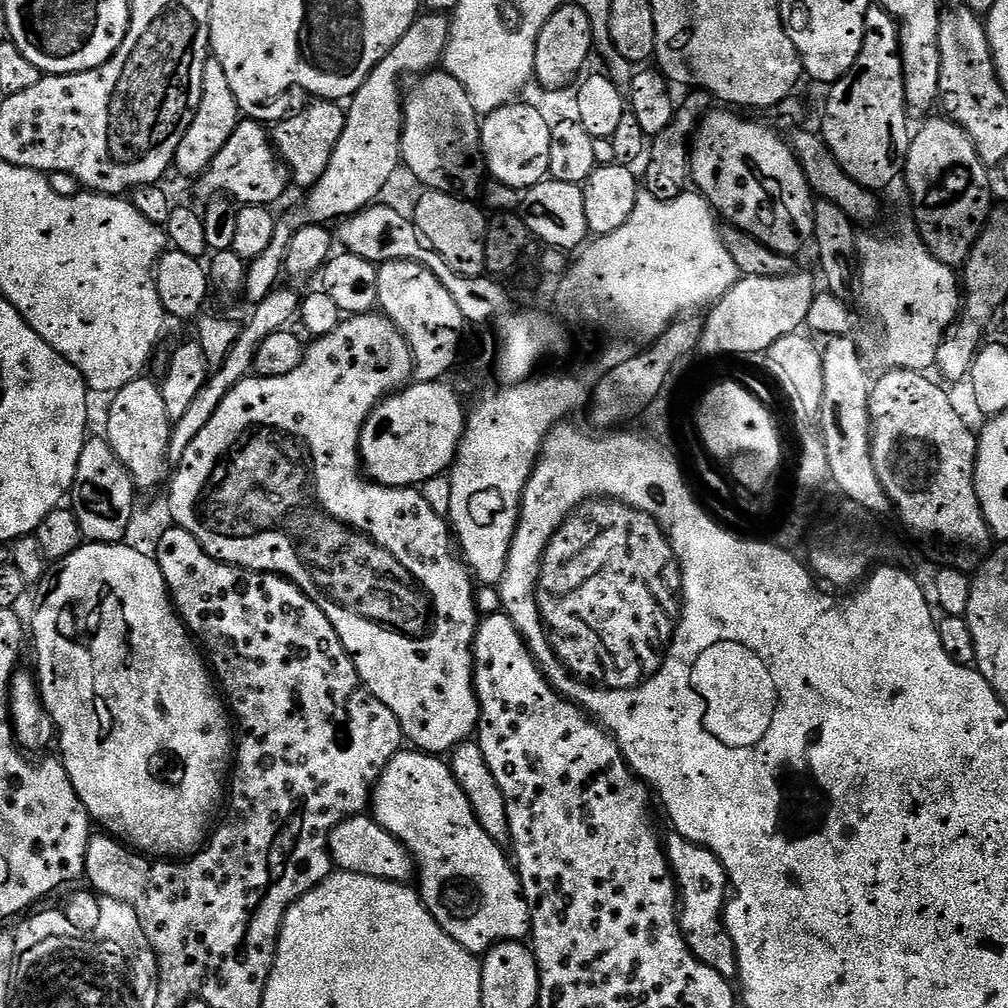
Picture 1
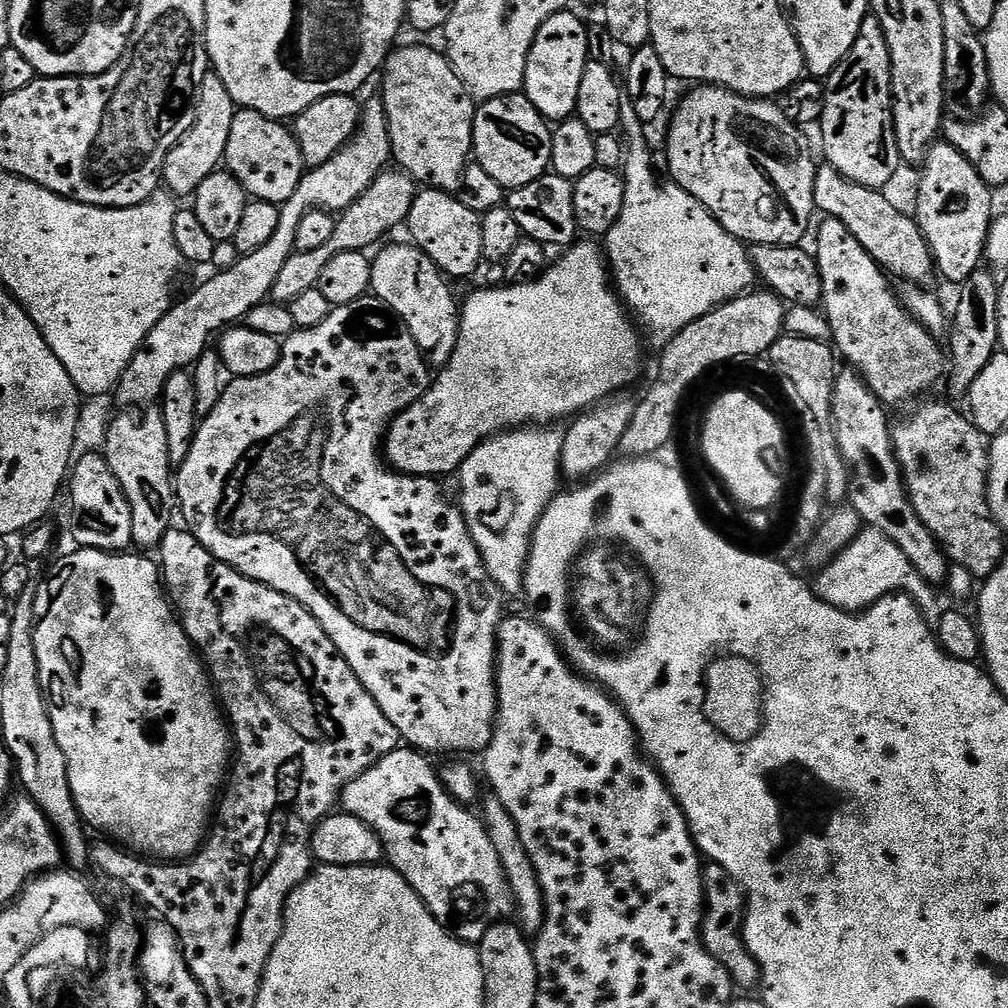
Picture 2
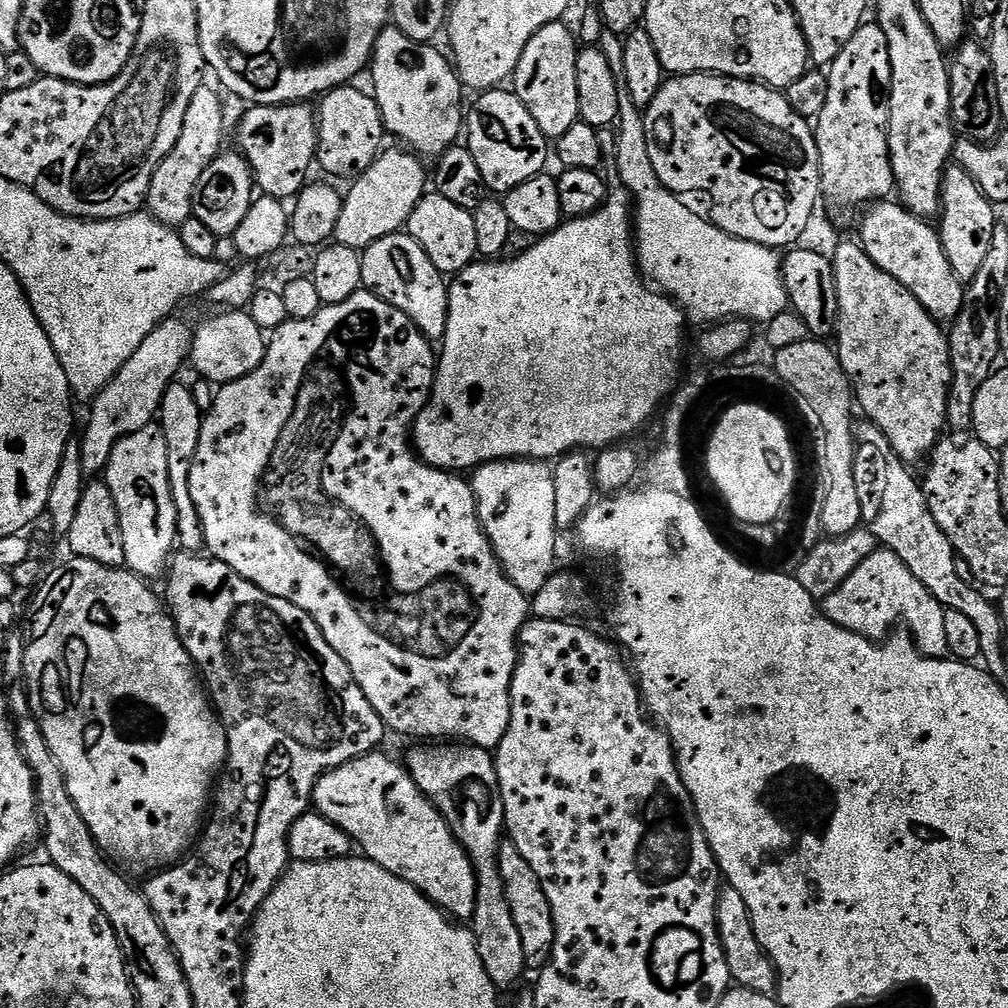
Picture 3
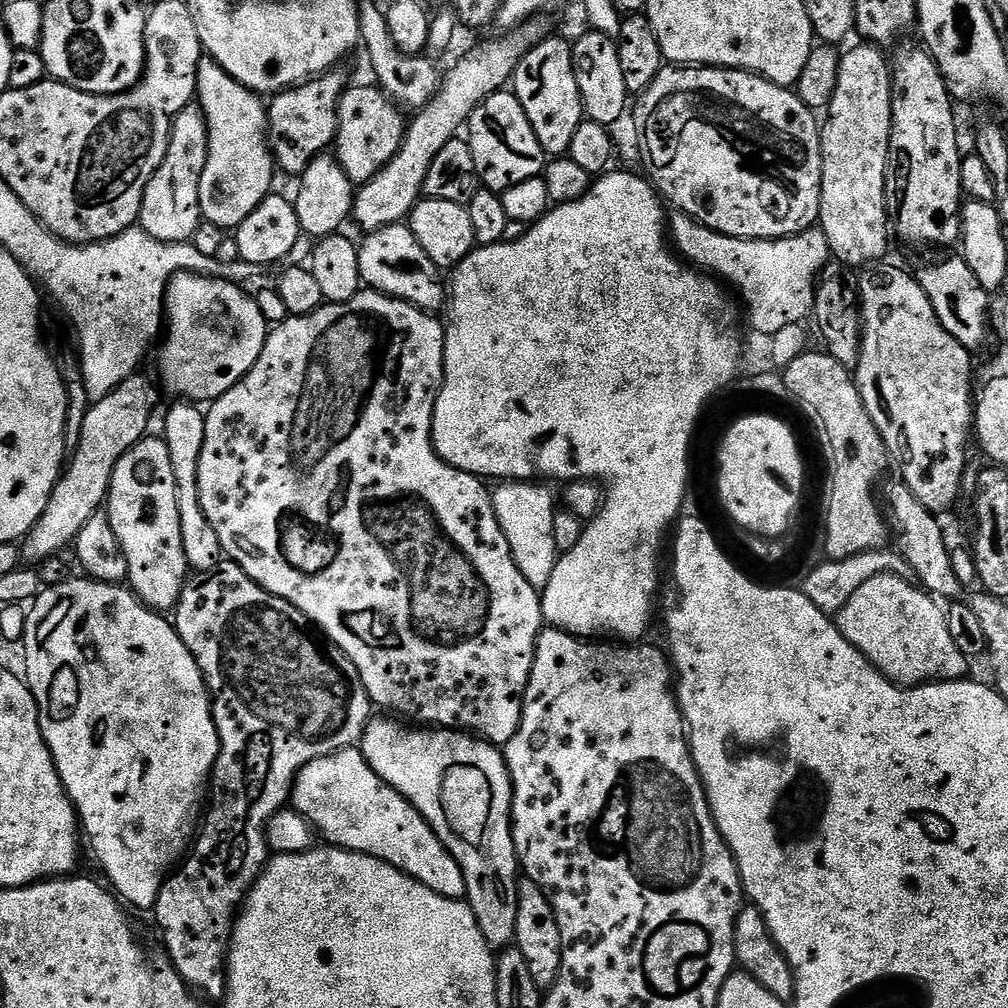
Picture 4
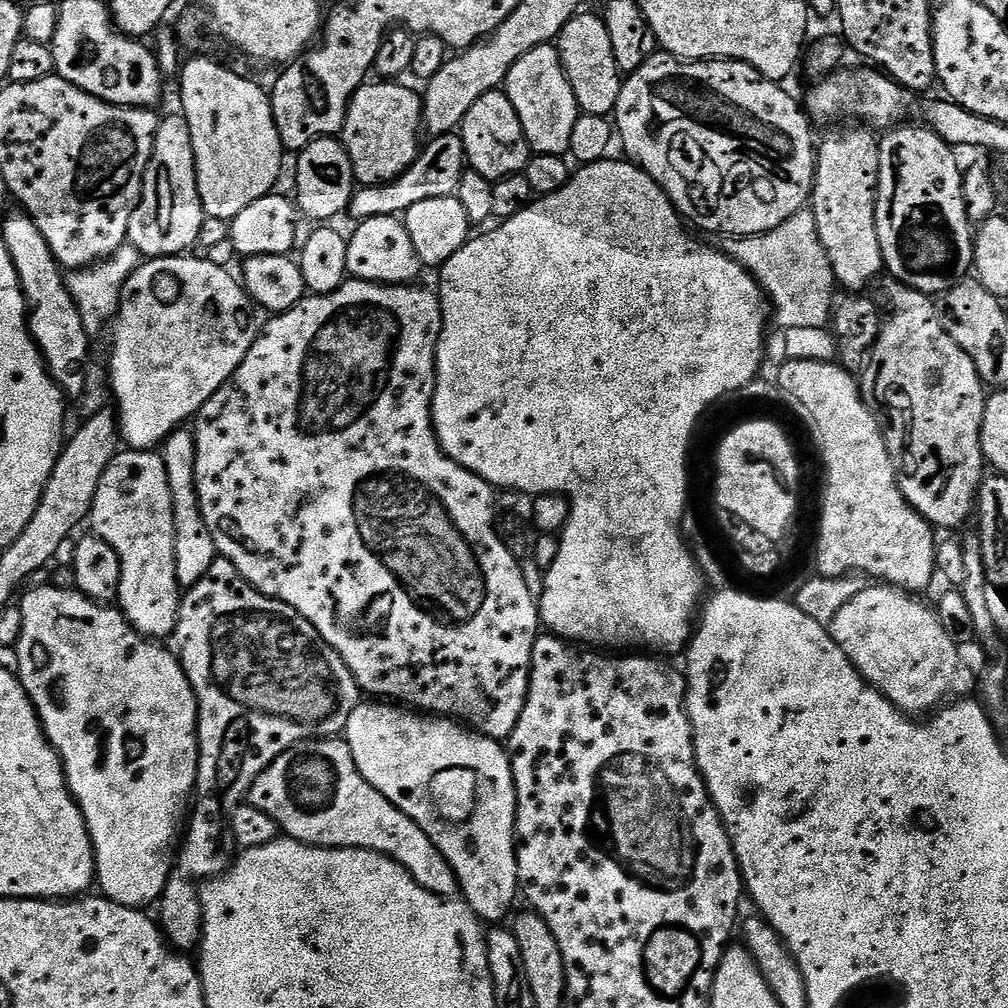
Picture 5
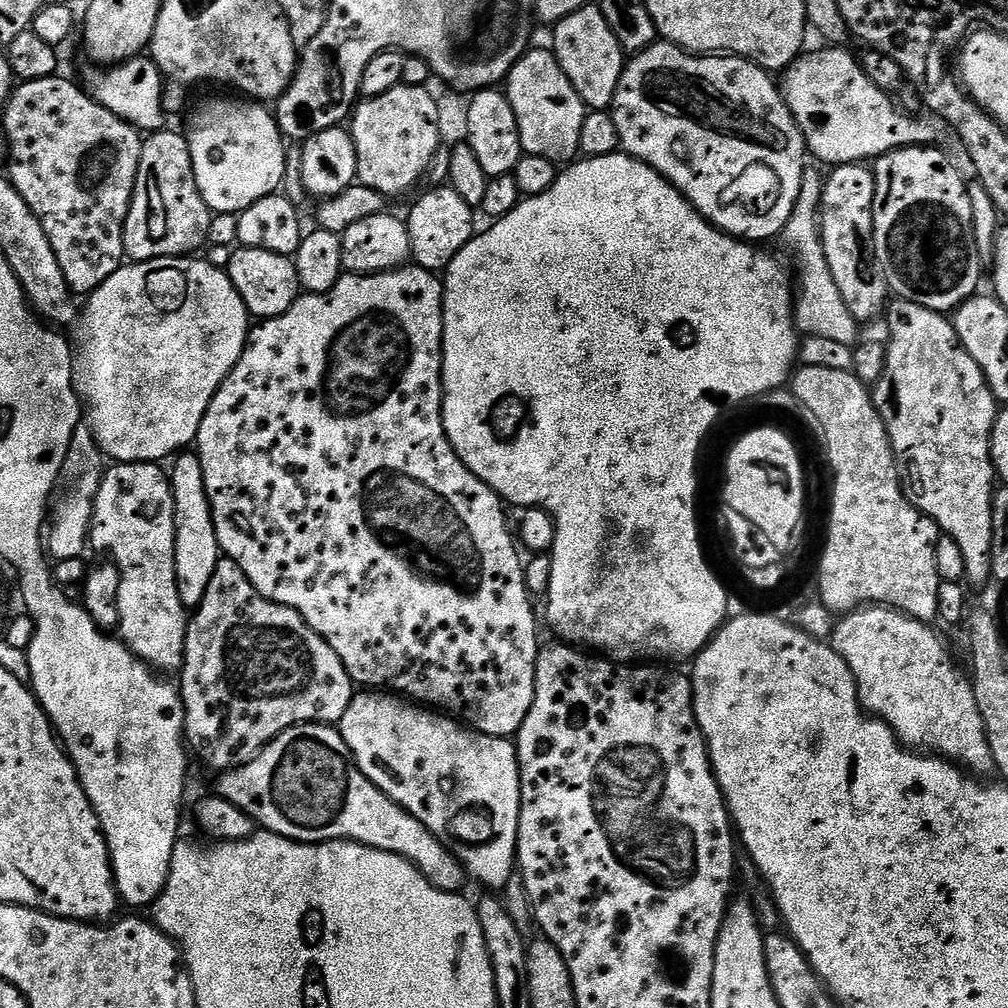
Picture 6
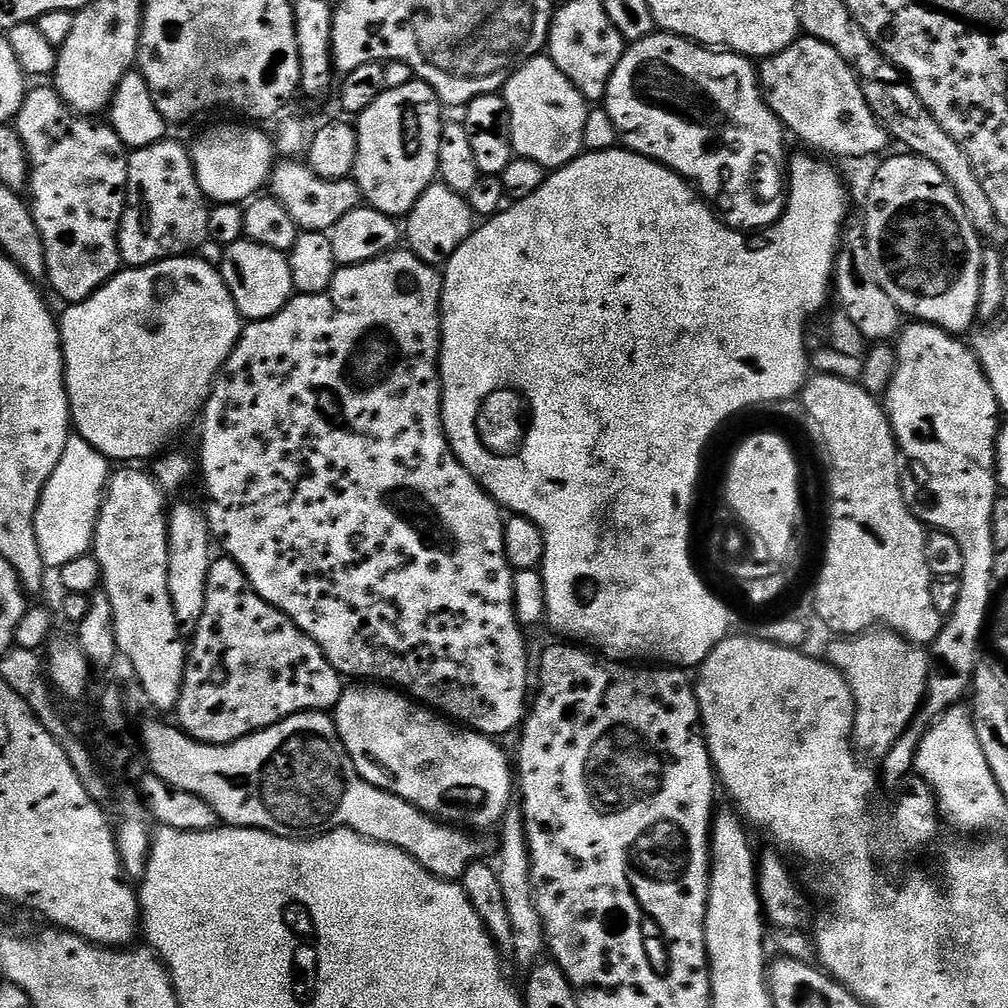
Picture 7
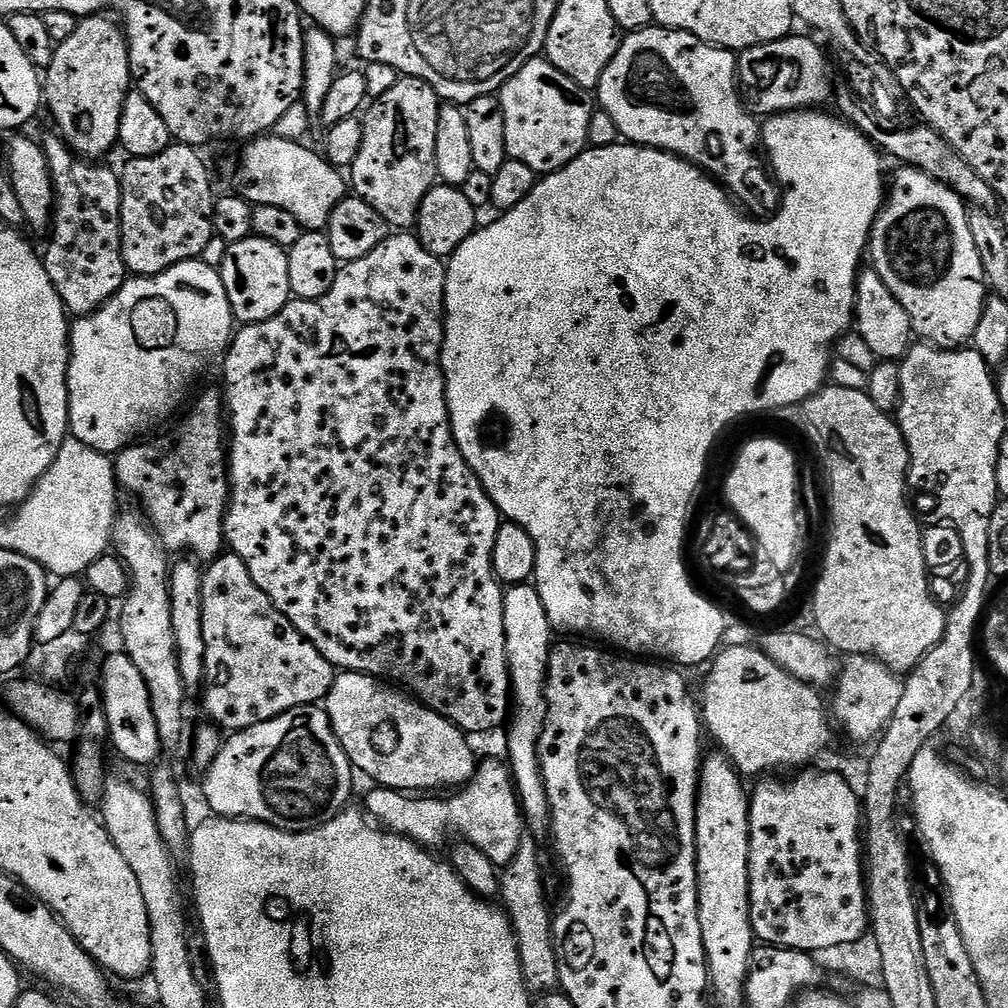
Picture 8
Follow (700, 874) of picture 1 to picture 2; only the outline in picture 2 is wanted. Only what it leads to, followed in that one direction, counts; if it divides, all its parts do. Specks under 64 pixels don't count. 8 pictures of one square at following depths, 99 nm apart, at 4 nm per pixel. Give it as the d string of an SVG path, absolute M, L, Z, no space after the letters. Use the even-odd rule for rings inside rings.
M711 862L703 865L704 869L704 918L700 922L700 937L704 948L730 974L733 985L740 988L741 993L752 994L760 986L760 964L750 954L744 941L744 913L746 911L746 897L744 890L736 879L722 867L721 864Z

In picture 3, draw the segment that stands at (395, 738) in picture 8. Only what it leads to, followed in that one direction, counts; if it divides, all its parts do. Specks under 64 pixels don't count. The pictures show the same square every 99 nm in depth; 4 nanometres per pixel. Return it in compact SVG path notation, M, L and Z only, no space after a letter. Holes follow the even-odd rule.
M436 742L431 746L416 747L420 748L409 754L406 767L412 773L418 790L422 790L425 798L439 810L456 835L456 841L472 857L472 864L476 867L478 903L470 927L476 936L482 966L485 966L492 984L504 990L521 978L526 972L526 965L522 937L518 934L514 914L510 914L510 902L506 902L502 874L496 865L496 851L501 846L502 833L506 828L496 761L489 749L461 746L456 742Z

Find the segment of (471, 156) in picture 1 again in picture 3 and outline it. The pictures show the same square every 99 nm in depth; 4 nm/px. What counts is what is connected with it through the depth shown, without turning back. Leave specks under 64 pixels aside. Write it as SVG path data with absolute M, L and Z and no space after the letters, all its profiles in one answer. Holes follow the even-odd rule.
M394 26L380 31L378 42L372 51L370 73L372 72L372 84L376 87L374 99L384 119L384 127L391 135L393 132L398 139L405 140L409 144L405 145L413 153L424 158L443 156L459 141L456 140L459 136L461 139L462 129L466 124L465 109L463 107L460 109L460 99L466 95L466 92L460 83L460 77L456 75L453 61L445 53L444 56L436 46L414 42Z

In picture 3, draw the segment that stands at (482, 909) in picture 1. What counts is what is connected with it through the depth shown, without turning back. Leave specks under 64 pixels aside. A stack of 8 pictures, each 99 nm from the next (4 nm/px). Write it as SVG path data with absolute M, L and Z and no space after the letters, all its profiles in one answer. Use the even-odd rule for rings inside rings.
M380 750L370 752L367 756L360 756L338 766L333 772L324 773L312 791L315 811L334 822L334 826L346 830L346 834L358 845L359 851L367 859L414 886L453 921L471 921L476 914L478 903L476 867L472 864L472 857L456 841L456 835L452 833L439 810L425 798L422 790L418 790L407 767L401 761L399 764L382 753Z

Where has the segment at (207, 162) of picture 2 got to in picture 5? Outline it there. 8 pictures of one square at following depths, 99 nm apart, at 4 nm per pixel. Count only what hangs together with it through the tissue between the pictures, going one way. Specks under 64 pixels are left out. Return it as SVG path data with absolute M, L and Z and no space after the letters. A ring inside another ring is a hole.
M183 114L164 116L158 126L158 134L154 134L154 150L150 154L150 162L146 166L144 185L140 191L140 201L130 218L127 243L132 244L140 252L141 257L179 256L197 247L205 213L202 198L199 196L198 178L194 150L191 146L190 126Z

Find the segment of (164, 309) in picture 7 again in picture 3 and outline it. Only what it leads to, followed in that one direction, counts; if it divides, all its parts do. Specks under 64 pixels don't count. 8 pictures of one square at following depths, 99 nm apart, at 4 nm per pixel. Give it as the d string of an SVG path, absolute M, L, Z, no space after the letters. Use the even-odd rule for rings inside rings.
M224 310L213 320L195 325L192 333L190 364L193 364L205 381L216 386L229 384L231 380L250 374L264 357L266 336L255 324L254 318L244 310Z

